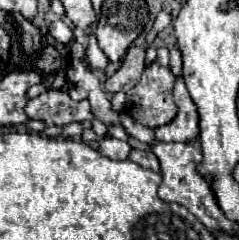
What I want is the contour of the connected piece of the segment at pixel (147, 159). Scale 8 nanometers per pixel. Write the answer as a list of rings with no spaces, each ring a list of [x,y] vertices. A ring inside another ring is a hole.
[[[132,149],[130,155],[128,155],[130,161],[138,163],[140,167],[146,167],[146,169],[152,169],[152,171],[160,171],[160,165],[158,165],[158,159],[152,151],[138,151],[138,149]]]

